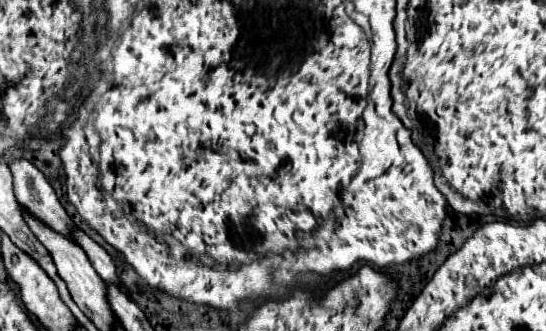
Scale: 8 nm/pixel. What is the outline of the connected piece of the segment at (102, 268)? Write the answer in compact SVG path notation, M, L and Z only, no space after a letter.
M77 230L73 236L75 236L75 242L87 252L87 256L89 256L91 264L95 266L97 274L99 274L105 282L121 286L121 280L119 280L119 276L115 274L115 264L113 264L111 256L105 252L105 248L101 248L101 246L99 246L95 240L91 240L85 232L79 232L79 230Z

